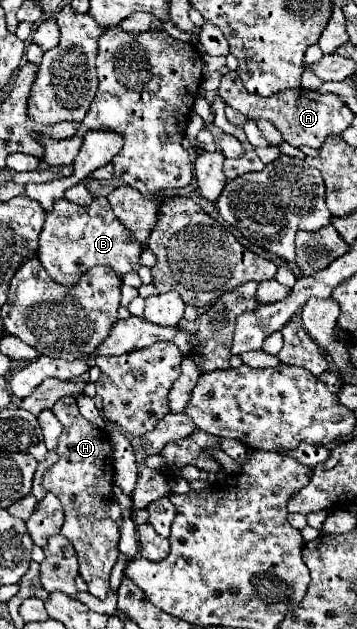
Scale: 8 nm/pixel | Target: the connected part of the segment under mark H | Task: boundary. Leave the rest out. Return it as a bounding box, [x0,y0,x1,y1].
[43,397,119,599]

